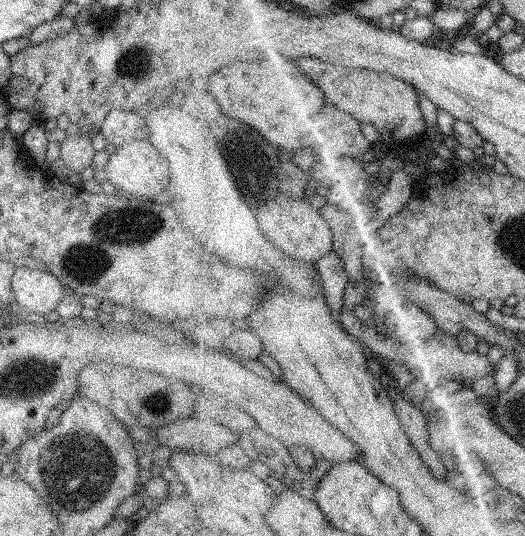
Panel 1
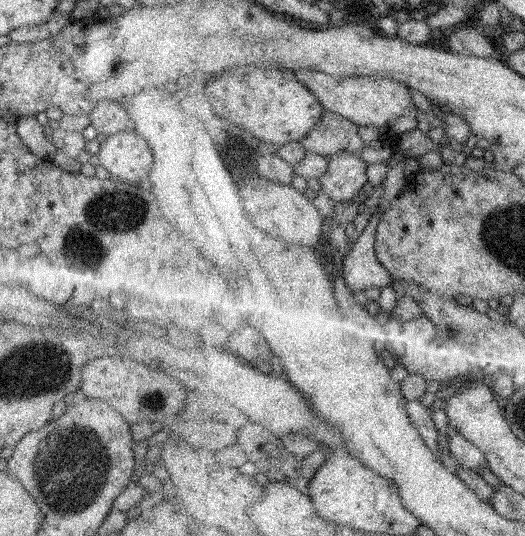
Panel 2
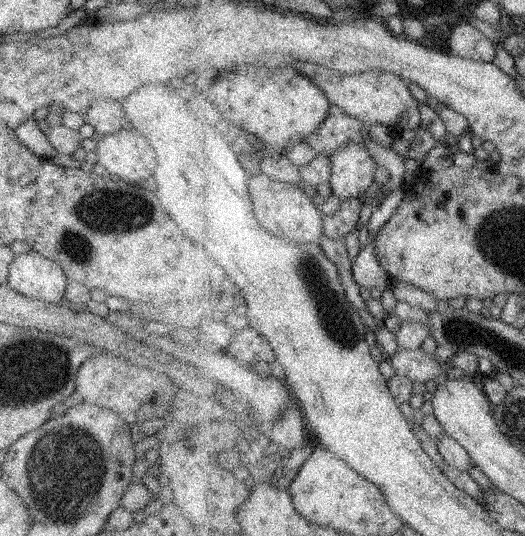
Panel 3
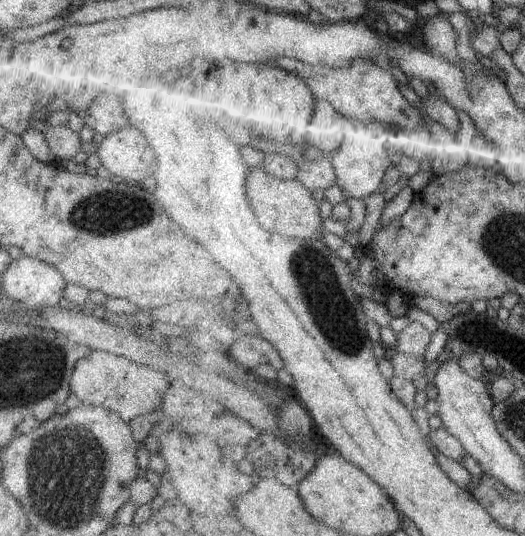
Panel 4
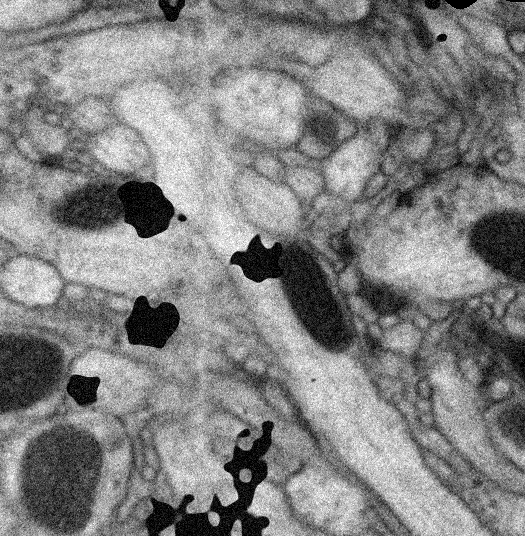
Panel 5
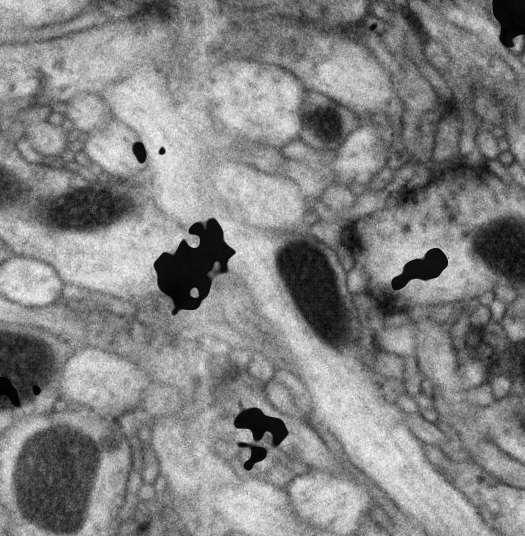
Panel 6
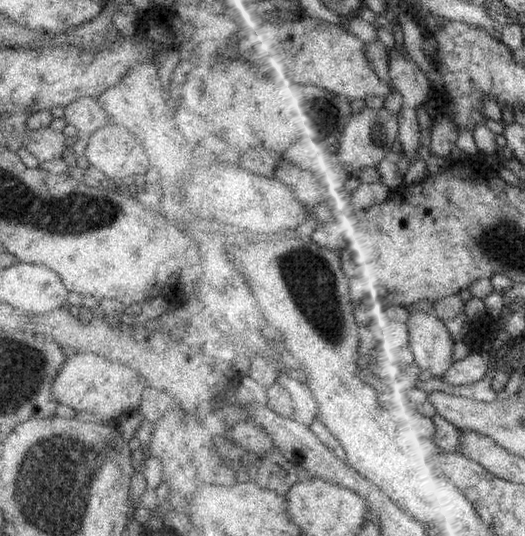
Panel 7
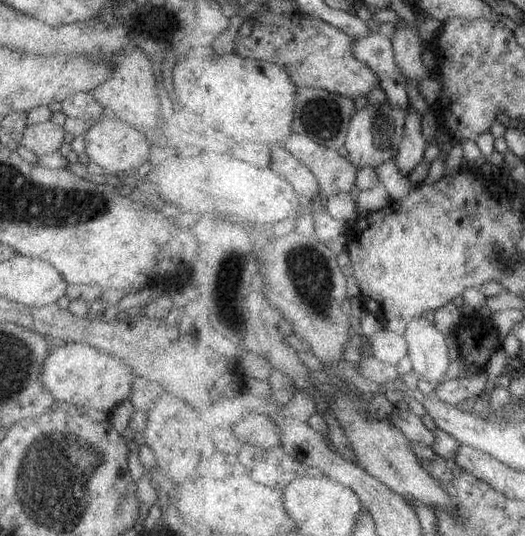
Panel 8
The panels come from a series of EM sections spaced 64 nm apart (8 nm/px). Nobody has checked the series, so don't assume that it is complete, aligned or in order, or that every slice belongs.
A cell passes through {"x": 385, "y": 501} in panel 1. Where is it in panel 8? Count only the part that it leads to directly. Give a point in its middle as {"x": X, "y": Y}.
{"x": 326, "y": 511}

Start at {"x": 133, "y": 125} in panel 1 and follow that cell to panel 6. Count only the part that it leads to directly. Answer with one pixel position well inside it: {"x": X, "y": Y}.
{"x": 86, "y": 113}

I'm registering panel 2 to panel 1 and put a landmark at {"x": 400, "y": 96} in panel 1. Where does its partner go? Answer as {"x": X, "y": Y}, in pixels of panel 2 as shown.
{"x": 400, "y": 100}

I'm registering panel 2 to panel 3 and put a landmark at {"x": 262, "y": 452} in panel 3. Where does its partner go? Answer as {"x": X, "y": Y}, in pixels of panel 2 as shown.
{"x": 270, "y": 452}

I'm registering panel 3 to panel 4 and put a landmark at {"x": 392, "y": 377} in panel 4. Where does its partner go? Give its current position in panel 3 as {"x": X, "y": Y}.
{"x": 387, "y": 375}

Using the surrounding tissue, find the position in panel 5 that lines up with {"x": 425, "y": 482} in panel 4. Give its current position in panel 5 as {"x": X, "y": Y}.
{"x": 415, "y": 484}

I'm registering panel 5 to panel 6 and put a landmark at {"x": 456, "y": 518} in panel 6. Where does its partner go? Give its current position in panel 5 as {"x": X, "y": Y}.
{"x": 452, "y": 522}

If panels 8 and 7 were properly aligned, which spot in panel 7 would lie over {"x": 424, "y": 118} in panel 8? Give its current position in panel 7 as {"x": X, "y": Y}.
{"x": 420, "y": 116}

